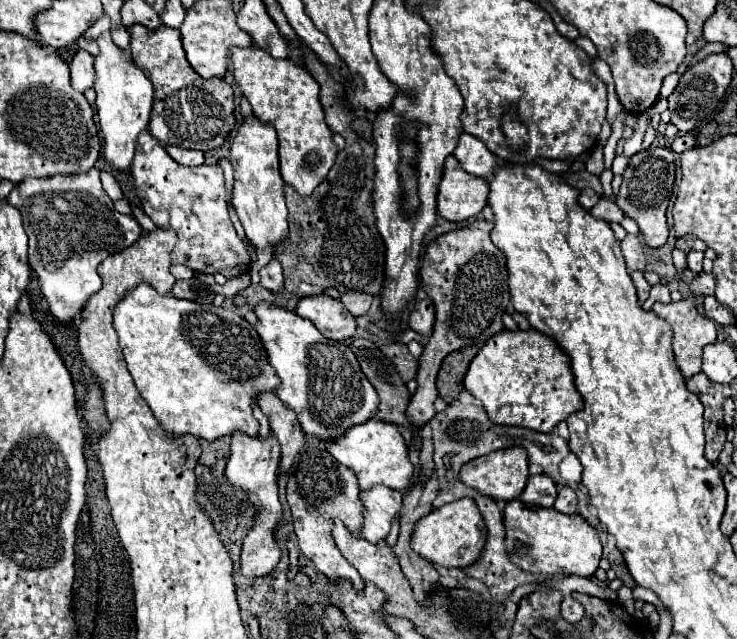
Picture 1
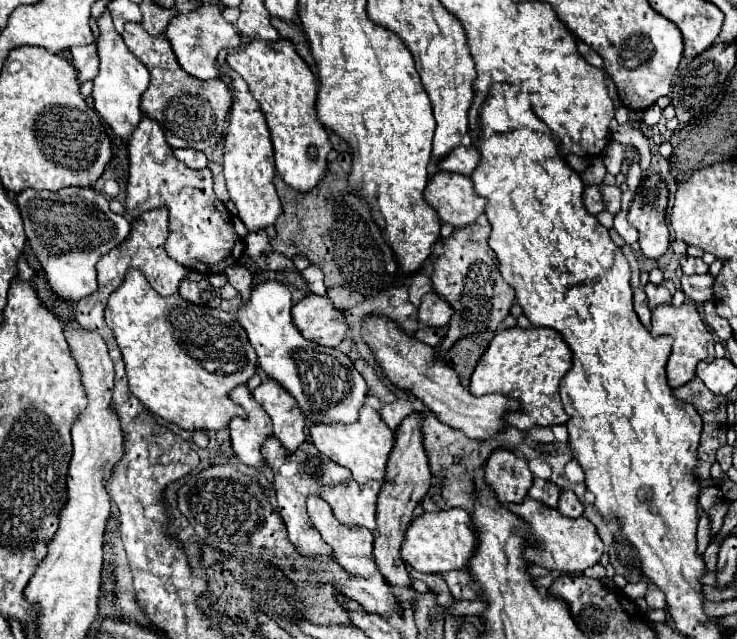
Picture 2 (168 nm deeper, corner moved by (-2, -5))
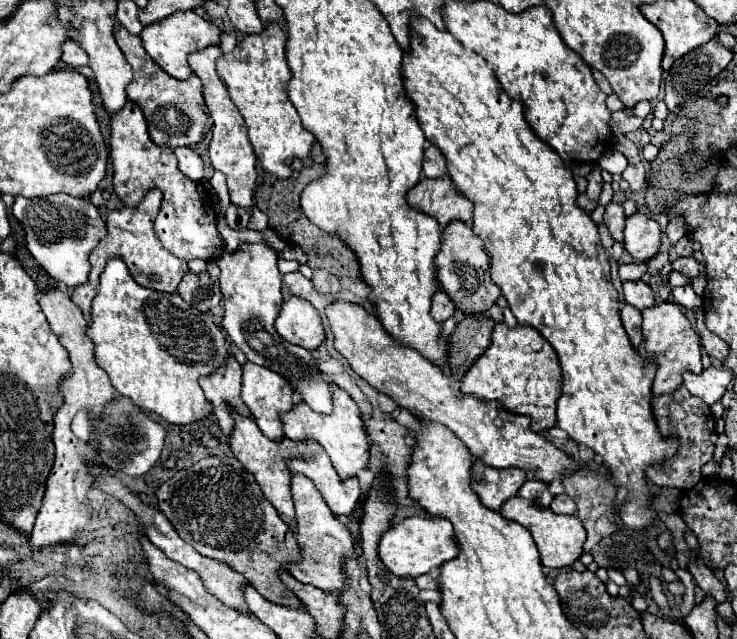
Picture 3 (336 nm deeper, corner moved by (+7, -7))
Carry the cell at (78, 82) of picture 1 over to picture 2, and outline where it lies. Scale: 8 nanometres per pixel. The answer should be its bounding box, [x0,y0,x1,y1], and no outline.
[70,44,98,84]

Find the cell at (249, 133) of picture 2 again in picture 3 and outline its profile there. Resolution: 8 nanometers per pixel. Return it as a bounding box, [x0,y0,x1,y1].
[187,46,257,210]

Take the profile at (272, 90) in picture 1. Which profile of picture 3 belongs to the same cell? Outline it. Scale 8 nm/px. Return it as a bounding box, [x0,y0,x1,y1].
[217,22,315,178]

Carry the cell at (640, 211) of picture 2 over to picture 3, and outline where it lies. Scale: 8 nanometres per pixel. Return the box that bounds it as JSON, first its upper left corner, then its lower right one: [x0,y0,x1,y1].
[625,214,661,262]

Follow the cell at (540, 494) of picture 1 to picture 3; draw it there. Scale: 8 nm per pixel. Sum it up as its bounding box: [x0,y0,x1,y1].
[519,480,553,506]

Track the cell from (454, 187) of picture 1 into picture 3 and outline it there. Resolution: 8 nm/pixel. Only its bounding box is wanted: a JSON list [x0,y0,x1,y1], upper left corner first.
[407,176,473,226]

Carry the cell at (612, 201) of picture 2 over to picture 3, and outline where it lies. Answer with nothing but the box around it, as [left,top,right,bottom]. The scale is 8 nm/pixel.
[603,202,625,242]

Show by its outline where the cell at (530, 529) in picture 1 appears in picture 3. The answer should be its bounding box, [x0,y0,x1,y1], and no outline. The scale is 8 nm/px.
[501,496,585,568]

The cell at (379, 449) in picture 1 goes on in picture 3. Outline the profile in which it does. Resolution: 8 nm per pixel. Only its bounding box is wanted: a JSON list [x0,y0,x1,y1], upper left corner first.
[281,386,369,478]

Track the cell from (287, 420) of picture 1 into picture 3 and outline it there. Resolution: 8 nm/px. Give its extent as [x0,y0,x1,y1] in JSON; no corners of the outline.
[241,362,293,440]

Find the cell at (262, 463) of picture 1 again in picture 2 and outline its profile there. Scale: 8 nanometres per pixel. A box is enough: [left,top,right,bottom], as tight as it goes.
[228,386,272,468]

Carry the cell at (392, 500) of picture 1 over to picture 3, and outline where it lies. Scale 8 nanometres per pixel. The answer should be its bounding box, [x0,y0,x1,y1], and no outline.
[287,450,361,516]

